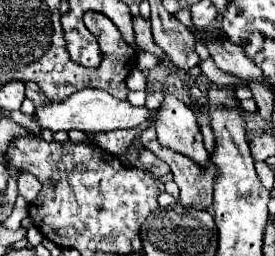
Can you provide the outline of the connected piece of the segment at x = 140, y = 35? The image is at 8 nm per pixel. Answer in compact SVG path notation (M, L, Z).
M134 17L134 37L136 37L136 47L140 51L148 51L148 53L154 53L158 57L164 57L162 49L156 49L154 47L154 41L152 41L152 31L150 31L150 23L142 17Z

